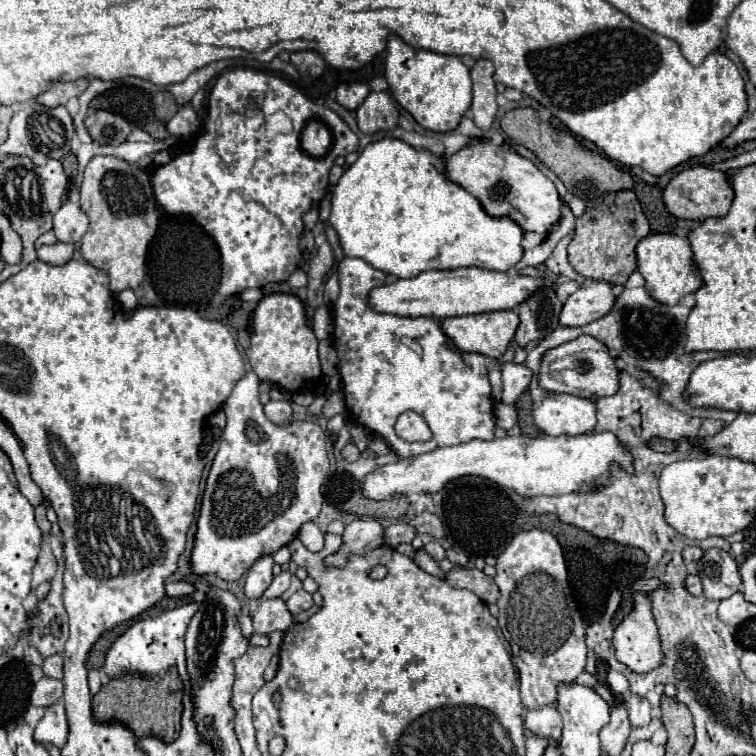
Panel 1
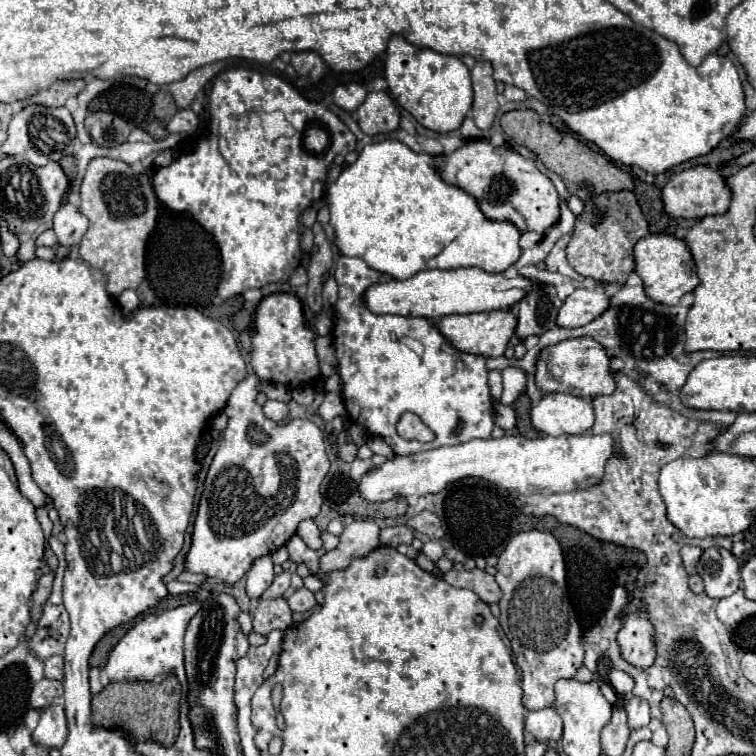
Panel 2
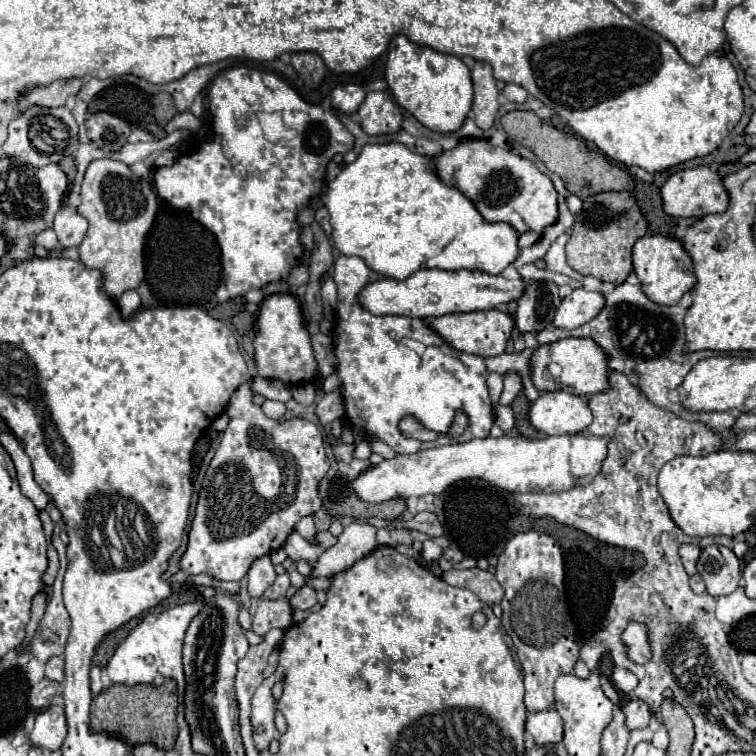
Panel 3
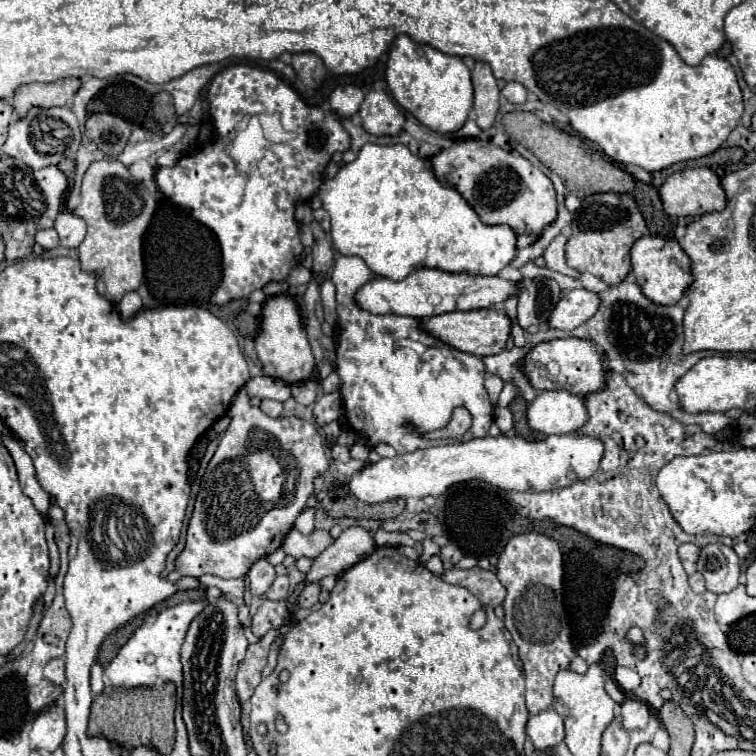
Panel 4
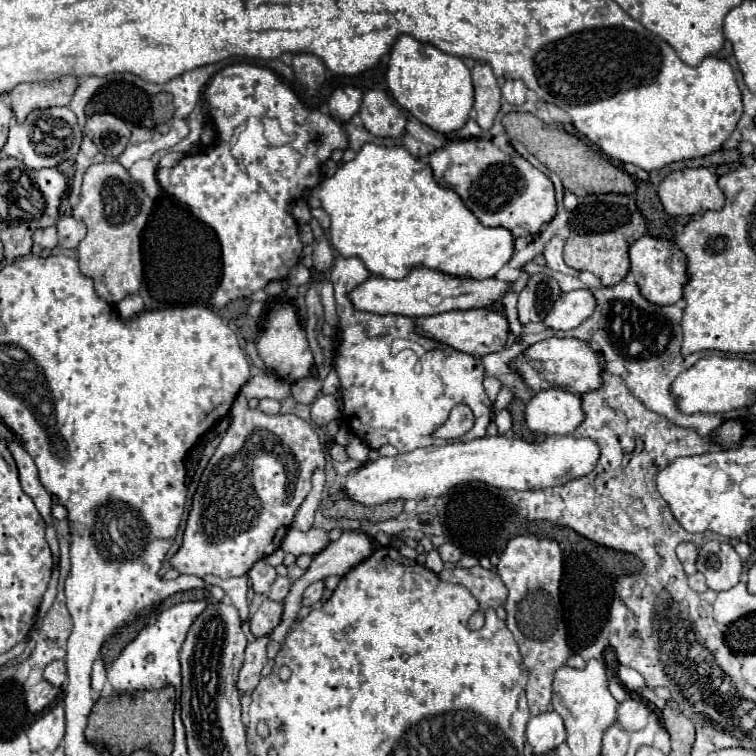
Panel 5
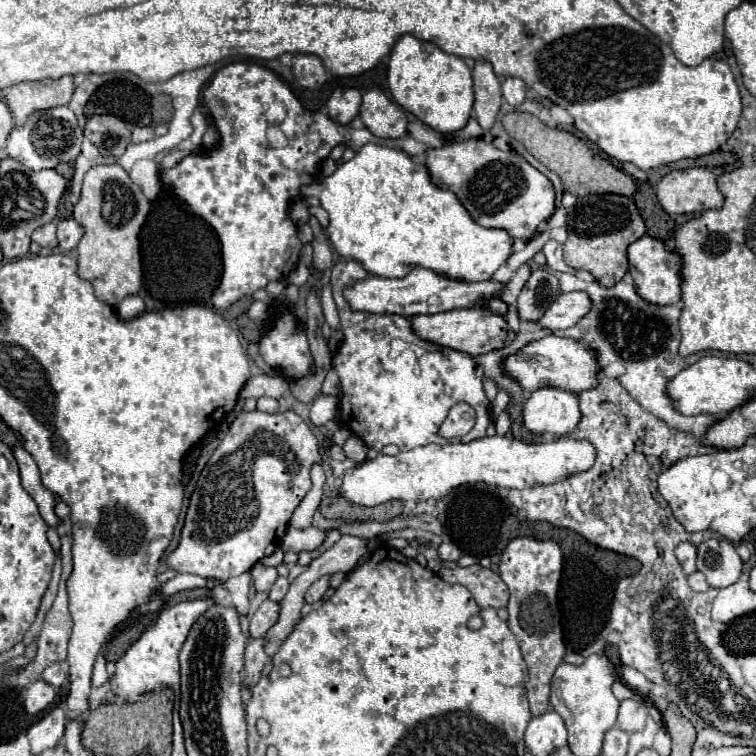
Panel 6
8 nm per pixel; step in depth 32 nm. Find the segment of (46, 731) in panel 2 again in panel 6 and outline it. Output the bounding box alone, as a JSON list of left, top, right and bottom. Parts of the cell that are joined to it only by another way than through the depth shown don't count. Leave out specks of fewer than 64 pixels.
[28,706,66,754]

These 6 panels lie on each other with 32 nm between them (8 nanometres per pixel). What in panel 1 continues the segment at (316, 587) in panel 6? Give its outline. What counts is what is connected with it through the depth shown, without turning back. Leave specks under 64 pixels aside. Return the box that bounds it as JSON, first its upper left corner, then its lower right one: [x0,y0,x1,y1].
[286,590,314,614]

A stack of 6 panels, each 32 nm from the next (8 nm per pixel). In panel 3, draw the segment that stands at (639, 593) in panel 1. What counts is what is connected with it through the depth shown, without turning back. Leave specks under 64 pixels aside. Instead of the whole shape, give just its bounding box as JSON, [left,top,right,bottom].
[622,622,650,664]

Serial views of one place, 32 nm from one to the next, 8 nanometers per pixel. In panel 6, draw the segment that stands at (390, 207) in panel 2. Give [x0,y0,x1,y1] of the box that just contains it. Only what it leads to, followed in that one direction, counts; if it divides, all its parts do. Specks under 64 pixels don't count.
[300,144,512,282]

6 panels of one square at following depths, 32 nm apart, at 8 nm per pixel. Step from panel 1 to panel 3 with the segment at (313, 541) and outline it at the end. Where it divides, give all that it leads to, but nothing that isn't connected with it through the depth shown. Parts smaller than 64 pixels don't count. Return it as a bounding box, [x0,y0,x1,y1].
[296,516,316,540]

